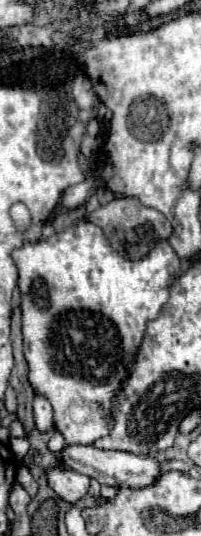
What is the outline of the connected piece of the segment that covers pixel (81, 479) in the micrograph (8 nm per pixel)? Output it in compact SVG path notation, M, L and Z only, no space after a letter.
M63 461L57 467L49 467L45 471L45 479L49 487L67 503L77 503L89 489L89 477L67 469Z

